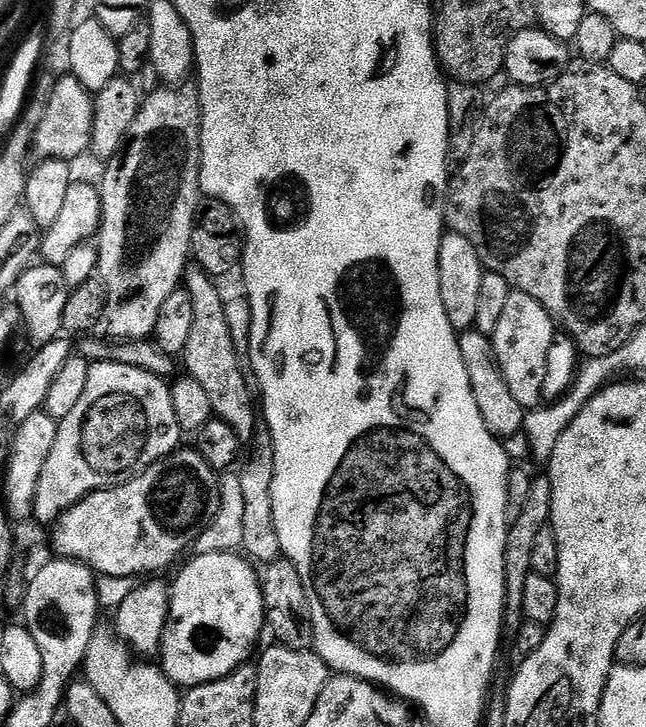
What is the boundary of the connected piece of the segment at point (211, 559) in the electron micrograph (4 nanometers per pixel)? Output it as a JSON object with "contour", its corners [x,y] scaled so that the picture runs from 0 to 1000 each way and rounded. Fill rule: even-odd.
{"contour":[[[364,758],[313,761],[299,763],[299,770],[280,784],[272,792],[272,799],[265,799],[263,803],[263,831],[260,834],[260,854],[254,862],[254,876],[245,893],[246,912],[254,920],[255,928],[266,935],[268,941],[280,948],[289,949],[305,946],[310,941],[324,941],[328,935],[341,935],[347,930],[354,930],[365,919],[373,917],[379,912],[378,908],[390,897],[390,890],[396,886],[396,879],[402,875],[402,868],[407,871],[412,864],[409,850],[409,818],[402,814],[402,792],[395,787],[392,777],[385,774],[376,763],[367,762]]]}

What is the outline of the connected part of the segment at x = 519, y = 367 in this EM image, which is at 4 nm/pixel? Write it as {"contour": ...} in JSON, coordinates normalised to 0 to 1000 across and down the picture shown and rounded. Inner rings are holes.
{"contour":[[[788,400],[783,421],[771,436],[771,448],[759,466],[768,488],[768,502],[774,505],[777,520],[783,520],[783,531],[789,531],[789,542],[796,542],[802,558],[813,564],[837,560],[844,549],[841,525],[847,488],[864,466],[864,451],[854,433],[844,426],[839,415],[827,415],[820,404]]]}

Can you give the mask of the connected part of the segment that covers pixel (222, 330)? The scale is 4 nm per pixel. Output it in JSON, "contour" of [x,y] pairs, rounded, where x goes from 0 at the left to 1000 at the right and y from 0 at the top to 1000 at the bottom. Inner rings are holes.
{"contour":[[[308,366],[293,367],[289,373],[286,373],[282,391],[294,407],[294,421],[297,422],[299,435],[300,435],[300,443],[297,443],[294,447],[294,465],[289,466],[282,486],[282,501],[285,495],[286,503],[291,505],[291,506],[286,506],[289,516],[297,517],[300,520],[300,525],[308,525],[308,528],[313,530],[313,532],[316,534],[322,552],[325,552],[325,558],[328,560],[330,574],[333,574],[333,576],[342,578],[344,580],[350,580],[350,586],[356,586],[356,591],[362,591],[362,597],[368,600],[373,608],[389,607],[390,600],[395,597],[395,589],[399,582],[399,567],[398,567],[398,563],[396,563],[396,567],[393,563],[390,563],[390,545],[393,550],[393,539],[392,539],[392,535],[390,535],[390,539],[387,535],[384,535],[385,519],[381,516],[381,512],[379,512],[381,519],[378,519],[378,512],[375,508],[372,508],[372,495],[375,501],[373,486],[365,483],[365,477],[362,476],[362,465],[356,465],[356,448],[350,443],[350,426],[347,425],[347,421],[350,417],[348,409],[345,410],[341,409],[341,402],[337,398],[334,398],[336,387],[330,384],[330,381],[324,380],[322,376],[317,374],[316,370]]]}

